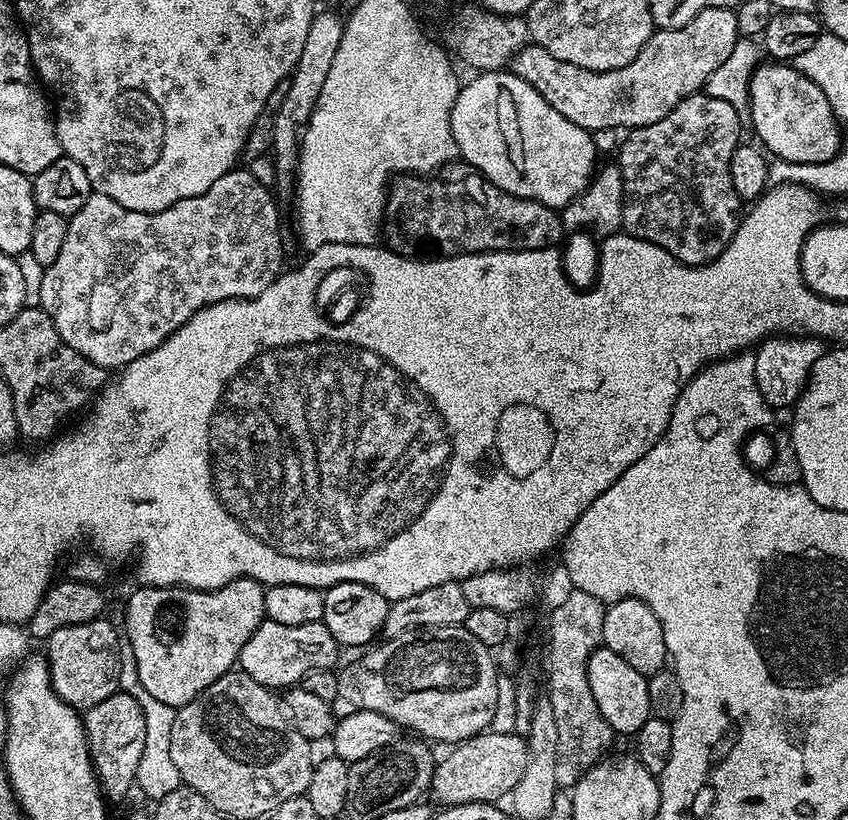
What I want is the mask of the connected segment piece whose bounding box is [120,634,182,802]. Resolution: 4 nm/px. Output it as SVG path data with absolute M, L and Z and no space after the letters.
M126 634L120 638L120 688L131 694L138 706L142 706L142 714L146 714L146 747L142 750L142 759L138 761L135 787L138 792L140 788L141 794L149 796L152 802L158 802L182 786L178 766L174 766L174 758L170 758L170 730L174 726L176 709L166 706L166 702L158 702L158 698L142 686L142 678L138 678L138 666L134 662L134 646L130 646L130 638Z

